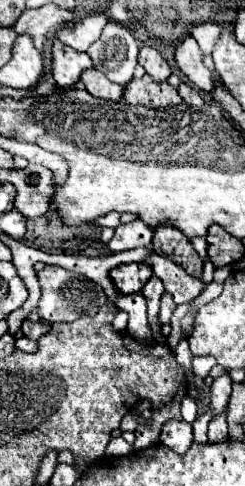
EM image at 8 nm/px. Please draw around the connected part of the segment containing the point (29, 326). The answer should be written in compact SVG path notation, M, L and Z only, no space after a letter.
M24 321L24 323L22 323L22 333L24 333L28 339L38 341L42 335L50 333L50 325L48 325L46 321Z

